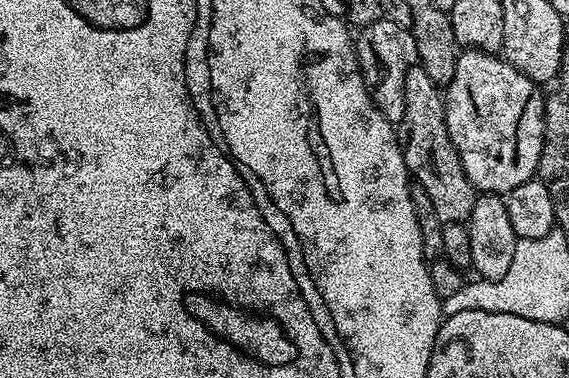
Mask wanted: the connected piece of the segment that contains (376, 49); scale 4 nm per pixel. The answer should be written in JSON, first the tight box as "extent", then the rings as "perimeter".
{"extent":[356,17,417,125],"perimeter":[[[384,17],[356,32],[357,60],[373,97],[373,104],[383,113],[383,117],[394,125],[400,123],[405,108],[403,81],[407,73],[417,63],[417,46],[412,30]]]}

